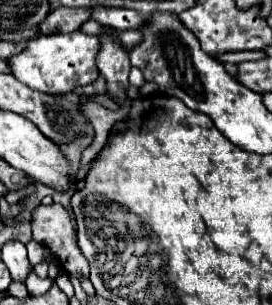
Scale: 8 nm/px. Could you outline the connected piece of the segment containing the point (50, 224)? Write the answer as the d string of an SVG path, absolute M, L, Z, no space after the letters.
M59 203L39 205L31 217L35 217L35 225L31 225L33 239L51 249L59 267L77 279L89 277L89 263L77 245L77 231L67 209Z

